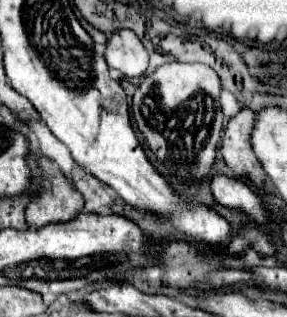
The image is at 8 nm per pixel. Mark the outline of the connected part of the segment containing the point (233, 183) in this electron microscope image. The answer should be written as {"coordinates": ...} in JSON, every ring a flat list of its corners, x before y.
{"coordinates":[[214,176,210,186,216,202,220,202,222,206,242,210,256,224,268,224,270,212,264,208,262,198,256,192,252,192,242,180,228,176]]}

